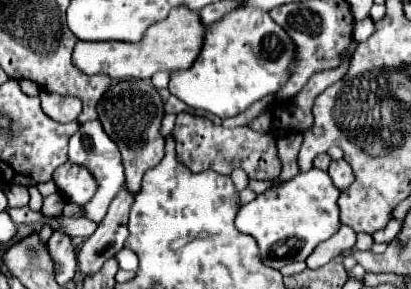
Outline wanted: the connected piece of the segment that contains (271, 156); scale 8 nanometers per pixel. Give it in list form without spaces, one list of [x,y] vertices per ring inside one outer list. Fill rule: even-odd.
[[[178,113],[172,135],[176,139],[176,159],[194,173],[212,169],[230,175],[234,167],[242,167],[244,171],[248,171],[250,179],[274,179],[280,173],[280,159],[274,137],[258,133],[250,127],[224,129],[208,119],[194,117],[190,113]]]

